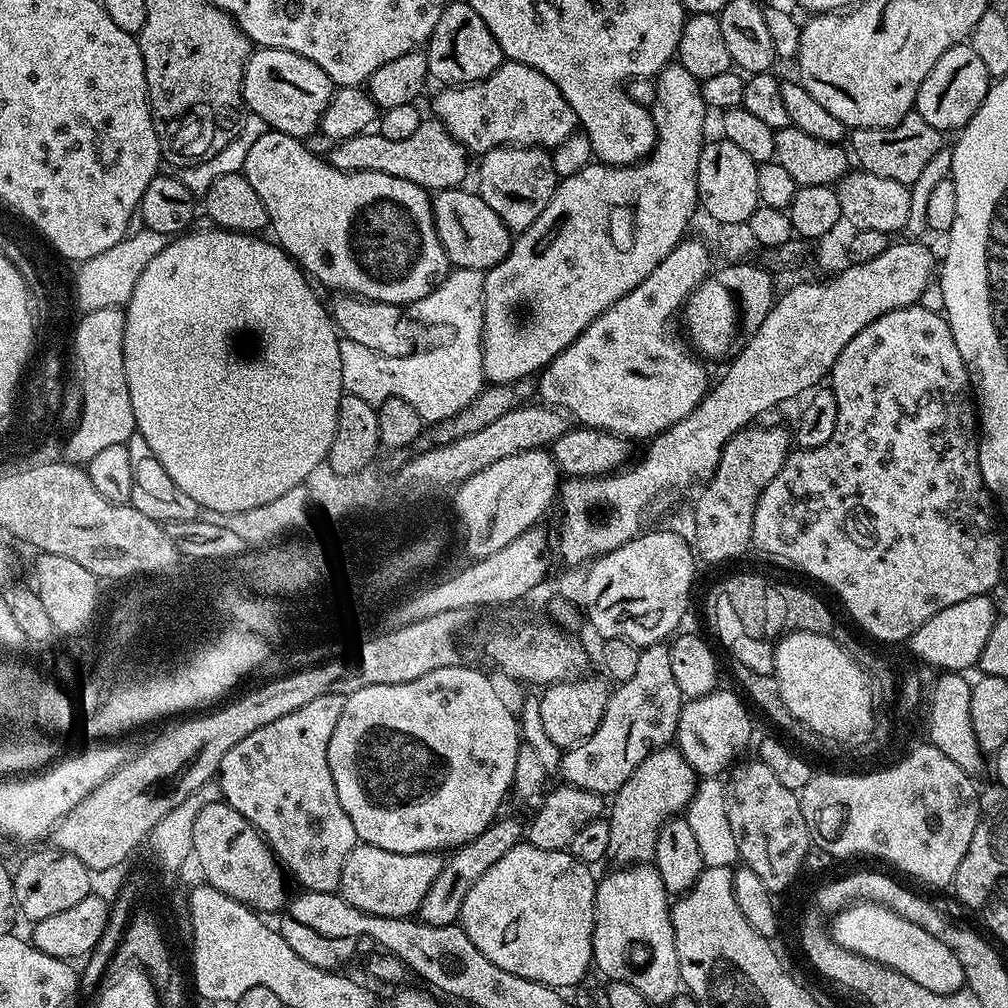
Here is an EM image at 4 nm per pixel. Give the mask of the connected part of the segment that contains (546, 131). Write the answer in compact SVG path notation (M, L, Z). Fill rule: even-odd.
M513 60L500 65L494 74L490 74L485 80L479 80L473 84L461 84L459 86L444 86L439 89L436 101L432 108L435 119L450 130L450 134L469 153L483 154L492 148L508 146L535 146L545 150L556 148L566 138L570 138L573 132L577 131L578 121L570 102L566 102L564 95L538 70L534 70L525 64L519 64Z

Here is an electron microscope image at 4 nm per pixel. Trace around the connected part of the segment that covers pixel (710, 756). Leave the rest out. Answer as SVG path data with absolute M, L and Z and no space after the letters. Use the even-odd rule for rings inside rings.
M721 690L689 699L681 707L679 726L676 729L677 748L697 775L704 778L721 775L740 756L738 754L747 744L752 732L745 701L738 694L737 697L732 692Z

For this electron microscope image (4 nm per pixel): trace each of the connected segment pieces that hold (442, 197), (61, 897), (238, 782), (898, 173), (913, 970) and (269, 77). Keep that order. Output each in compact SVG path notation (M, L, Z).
M464 186L439 189L432 196L432 213L449 265L484 272L508 257L514 236L479 194L466 189Z
M45 846L41 852L32 852L12 872L12 889L16 899L19 915L24 915L28 922L35 922L42 918L50 918L50 914L58 914L61 910L70 910L70 906L78 906L82 898L86 898L92 891L93 873L74 854L66 854L59 848Z
M326 694L322 698L314 698L314 702L306 702L306 706L294 710L294 714L286 714L286 718L277 718L274 722L270 722L270 726L262 726L262 730L254 730L254 734L246 734L246 738L242 738L242 742L238 742L238 746L230 746L230 750L226 750L218 773L223 803L238 810L238 814L242 814L242 818L246 818L255 826L265 843L275 853L276 859L290 873L291 879L293 876L301 884L299 887L309 892L336 892L340 887L342 866L346 866L346 858L350 854L350 850L354 850L358 843L354 822L350 822L346 810L342 810L342 802L338 802L338 790L334 786L334 774L330 774L330 762L328 761L330 734L334 734L334 726L338 726L338 718L342 714L344 702L345 697L338 694Z
M910 114L906 118L902 118L902 122L898 122L894 126L886 126L885 128L854 128L850 132L850 140L852 136L851 155L854 157L863 171L870 174L878 174L878 178L890 178L894 182L902 182L911 185L918 178L918 174L922 174L922 170L926 166L926 162L930 162L930 158L934 158L934 154L938 154L938 150L942 146L942 134L934 126L930 126L930 122L926 122L921 116Z
M853 902L840 909L830 920L830 935L832 941L842 946L848 952L858 954L867 960L877 960L879 964L887 964L888 967L898 970L898 974L908 976L910 982L918 982L918 986L926 986L934 994L954 994L961 991L966 984L966 973L962 970L962 962L958 962L958 954L946 946L934 934L930 934L922 926L910 922L899 916L893 908L887 908L884 904L871 902Z
M257 47L244 67L244 107L262 118L273 132L308 138L312 131L315 133L319 129L322 114L333 95L334 85L326 70L322 70L322 66L314 66L310 58L302 58L302 54L294 54L290 50Z

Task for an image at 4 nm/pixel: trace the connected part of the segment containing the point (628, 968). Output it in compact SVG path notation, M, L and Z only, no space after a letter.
M651 863L646 864L629 864L627 866L616 866L603 877L599 877L596 885L596 909L594 910L594 934L592 935L592 959L595 967L601 968L608 975L609 981L617 980L618 982L630 982L638 994L642 994L648 1000L649 1005L667 1006L677 994L681 991L680 967L678 966L678 950L674 946L674 926L672 925L672 910L670 907L670 894L664 888L662 878L658 870Z

